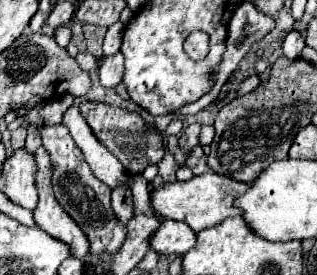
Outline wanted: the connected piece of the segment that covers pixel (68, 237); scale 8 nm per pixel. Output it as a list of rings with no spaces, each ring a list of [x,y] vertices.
[[[40,146],[36,150],[36,160],[38,160],[36,188],[40,194],[40,202],[34,208],[34,220],[44,232],[48,232],[50,236],[68,244],[72,248],[72,256],[84,258],[88,254],[88,248],[90,248],[88,236],[70,218],[70,214],[60,206],[60,202],[54,196],[54,186],[52,186],[54,166],[52,166],[50,154],[44,146]]]

